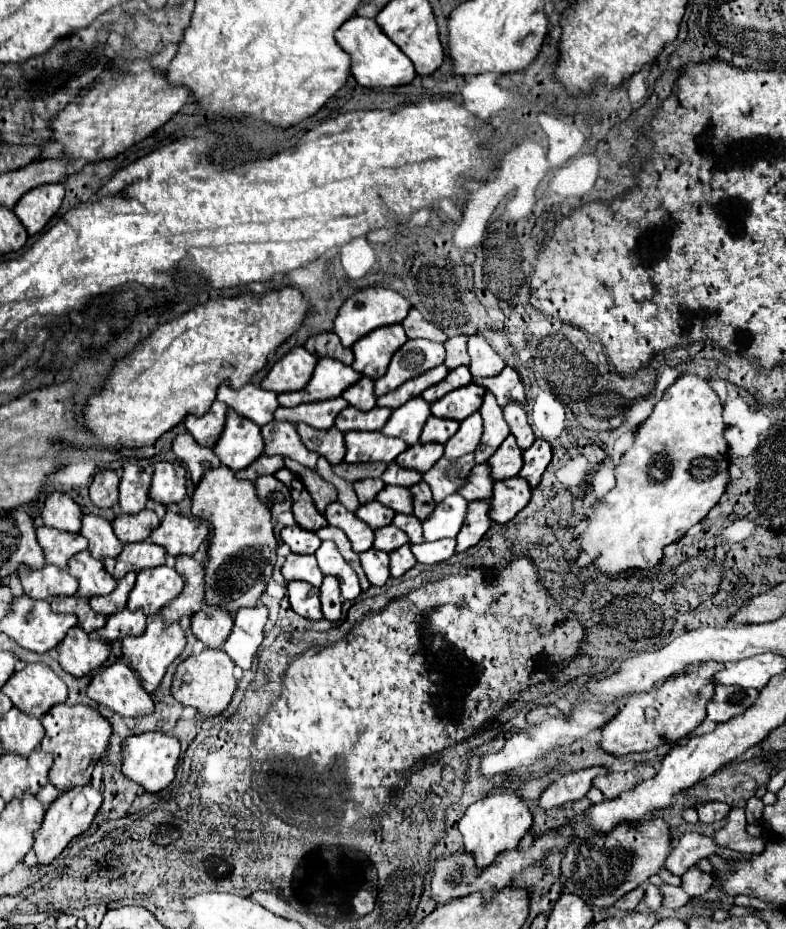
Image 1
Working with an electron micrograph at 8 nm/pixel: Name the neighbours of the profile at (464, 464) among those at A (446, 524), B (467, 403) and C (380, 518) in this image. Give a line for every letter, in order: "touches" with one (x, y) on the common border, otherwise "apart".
A: touches (447, 496)
B: apart
C: apart

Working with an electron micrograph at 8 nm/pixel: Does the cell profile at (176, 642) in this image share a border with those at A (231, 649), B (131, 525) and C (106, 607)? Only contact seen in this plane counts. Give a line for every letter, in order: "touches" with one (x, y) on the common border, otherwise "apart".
A: apart
B: apart
C: apart

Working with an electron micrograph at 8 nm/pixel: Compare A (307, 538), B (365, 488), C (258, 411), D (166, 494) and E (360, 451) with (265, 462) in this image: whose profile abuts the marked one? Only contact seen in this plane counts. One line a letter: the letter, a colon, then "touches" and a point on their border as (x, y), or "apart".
A: apart
B: apart
C: apart
D: apart
E: apart

